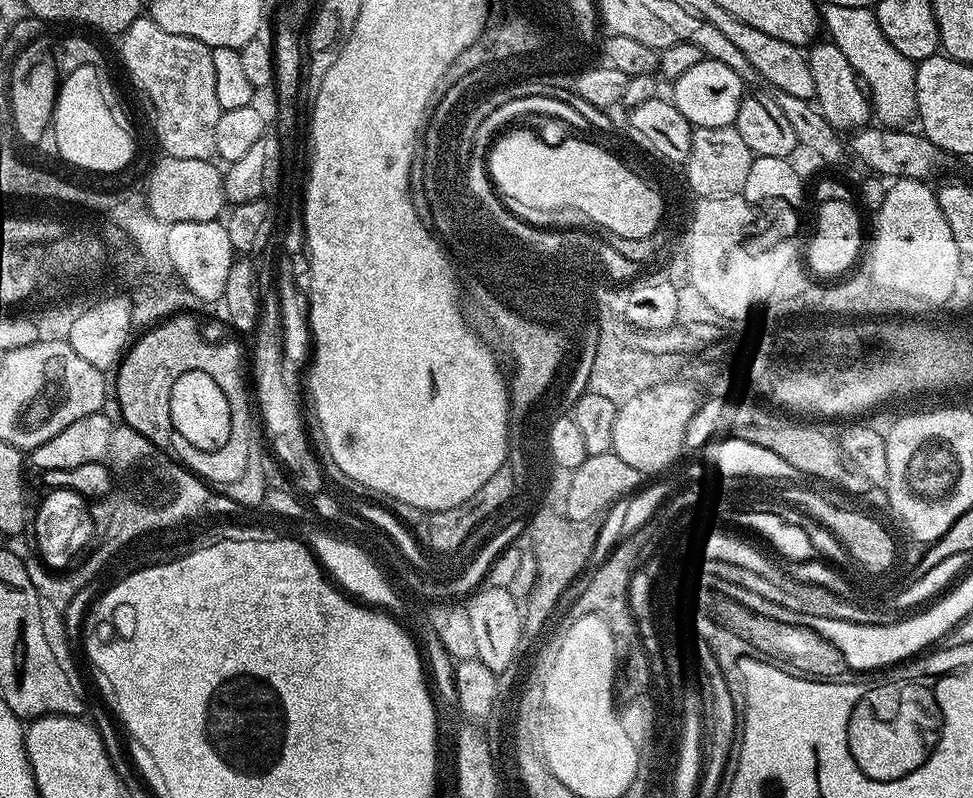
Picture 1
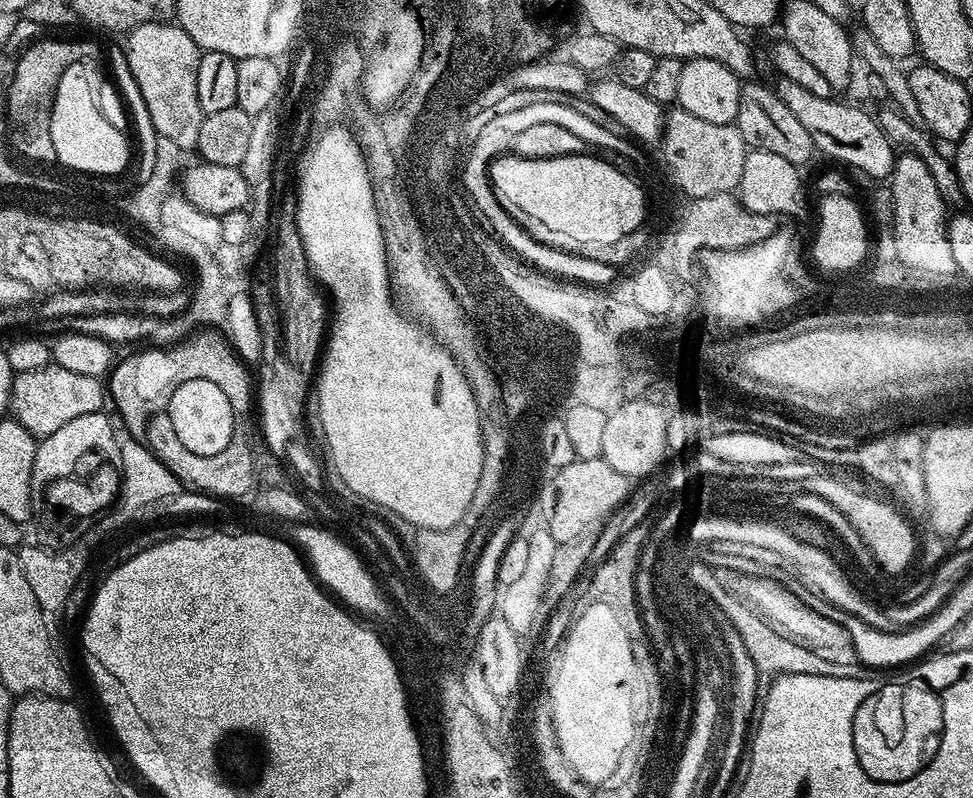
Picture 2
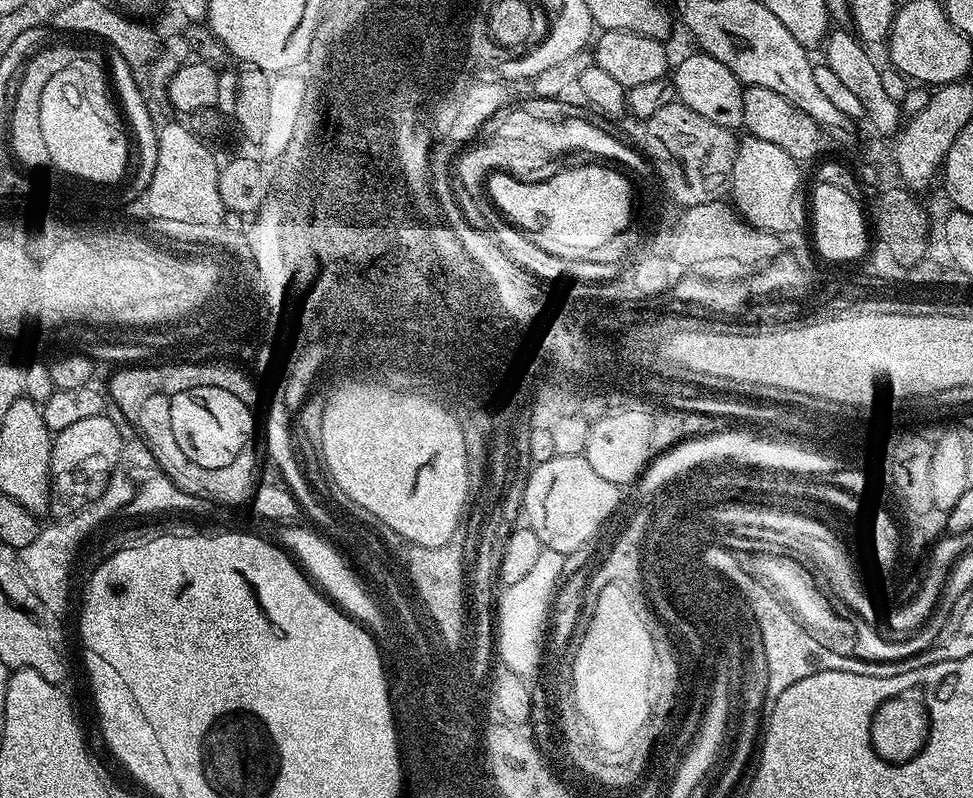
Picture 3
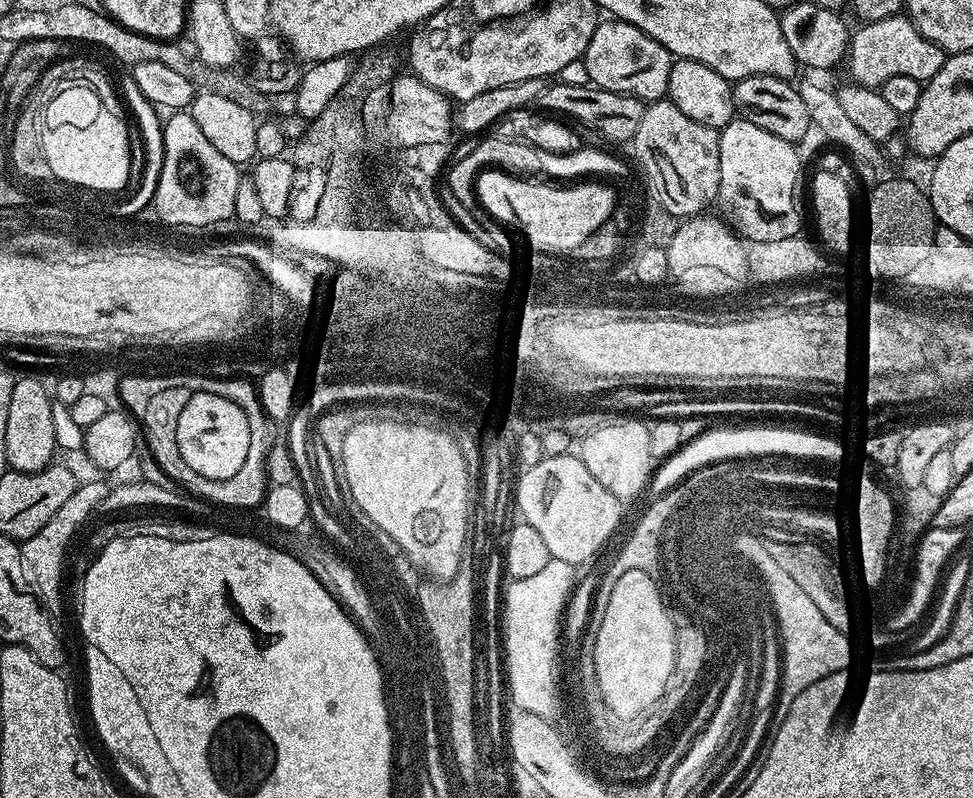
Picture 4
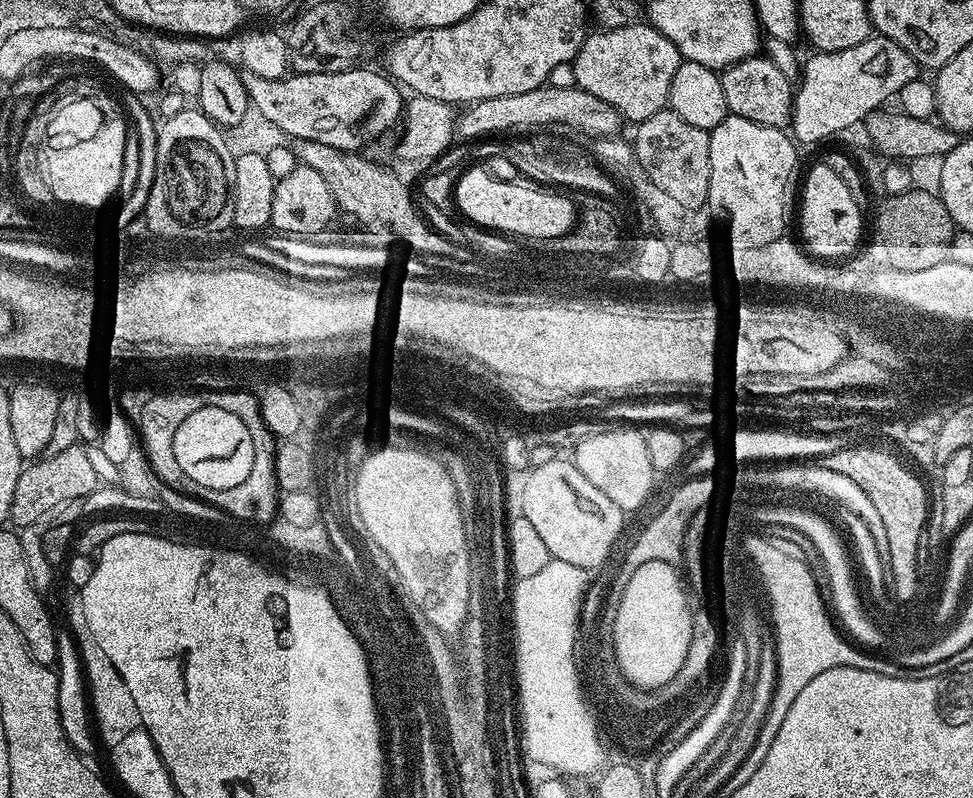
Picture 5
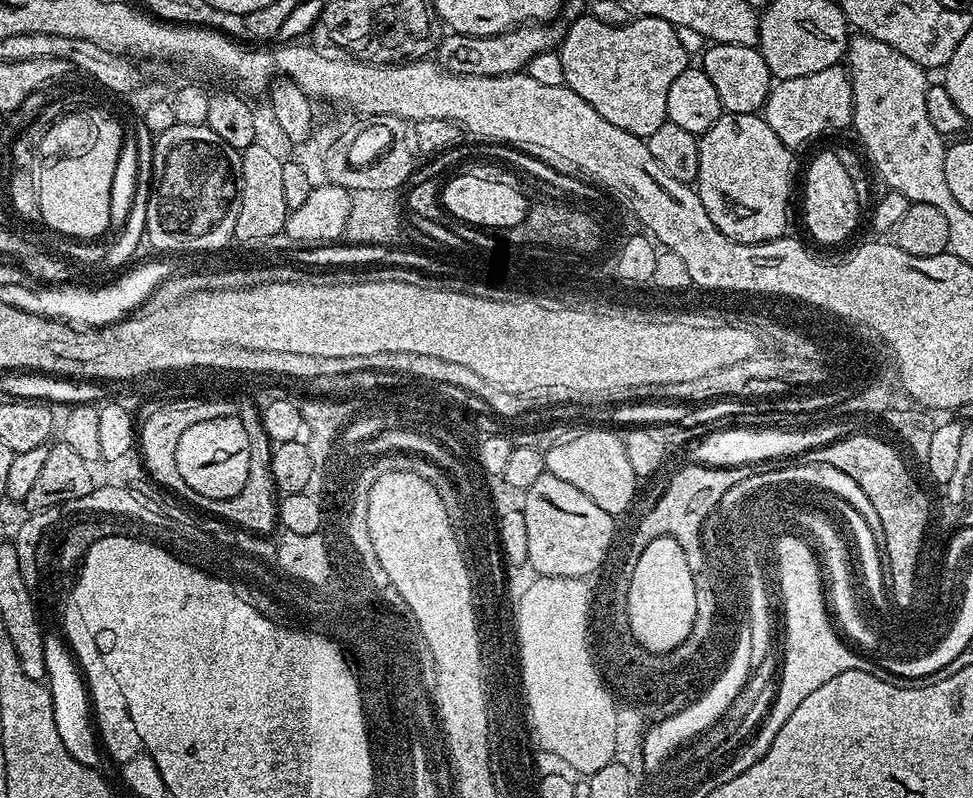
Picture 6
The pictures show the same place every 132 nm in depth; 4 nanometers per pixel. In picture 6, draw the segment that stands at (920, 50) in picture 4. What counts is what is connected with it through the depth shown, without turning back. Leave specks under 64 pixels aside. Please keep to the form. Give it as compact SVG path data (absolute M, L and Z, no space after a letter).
M837 66L818 70L818 74L806 74L802 78L776 80L772 93L766 98L762 109L764 121L778 134L778 138L787 148L799 150L807 140L815 136L824 136L827 132L836 132L839 128L848 128L852 123L852 81L843 67Z

